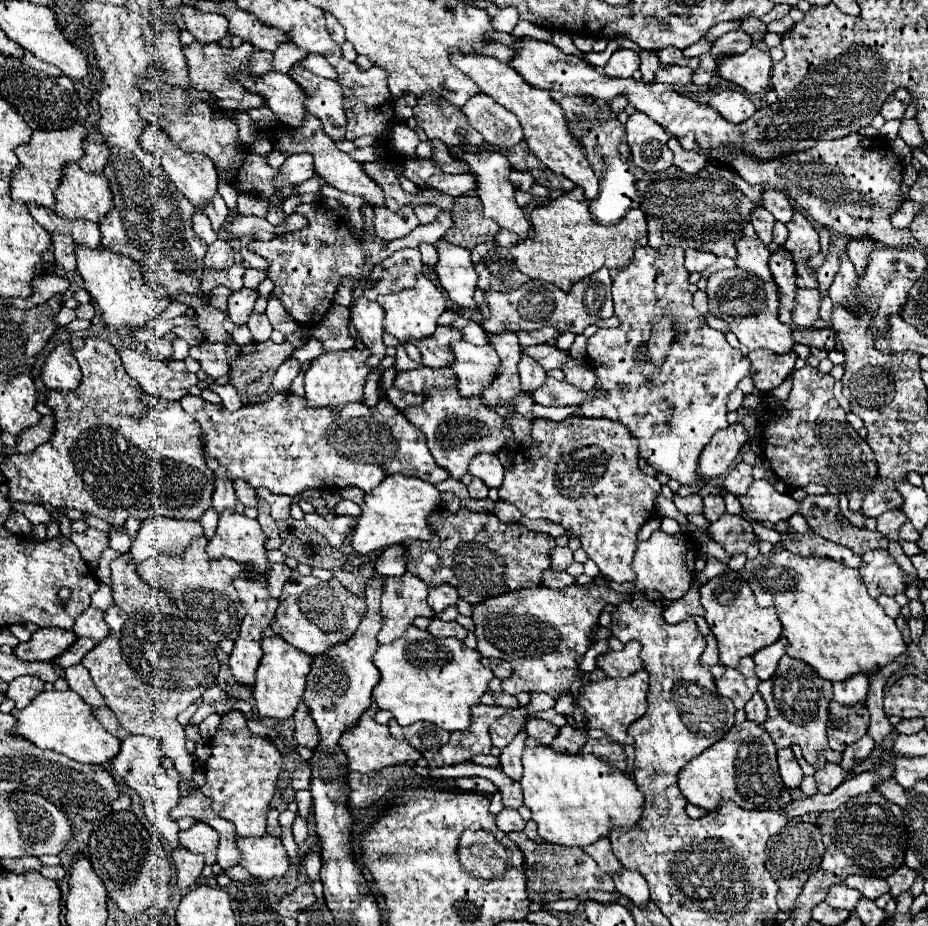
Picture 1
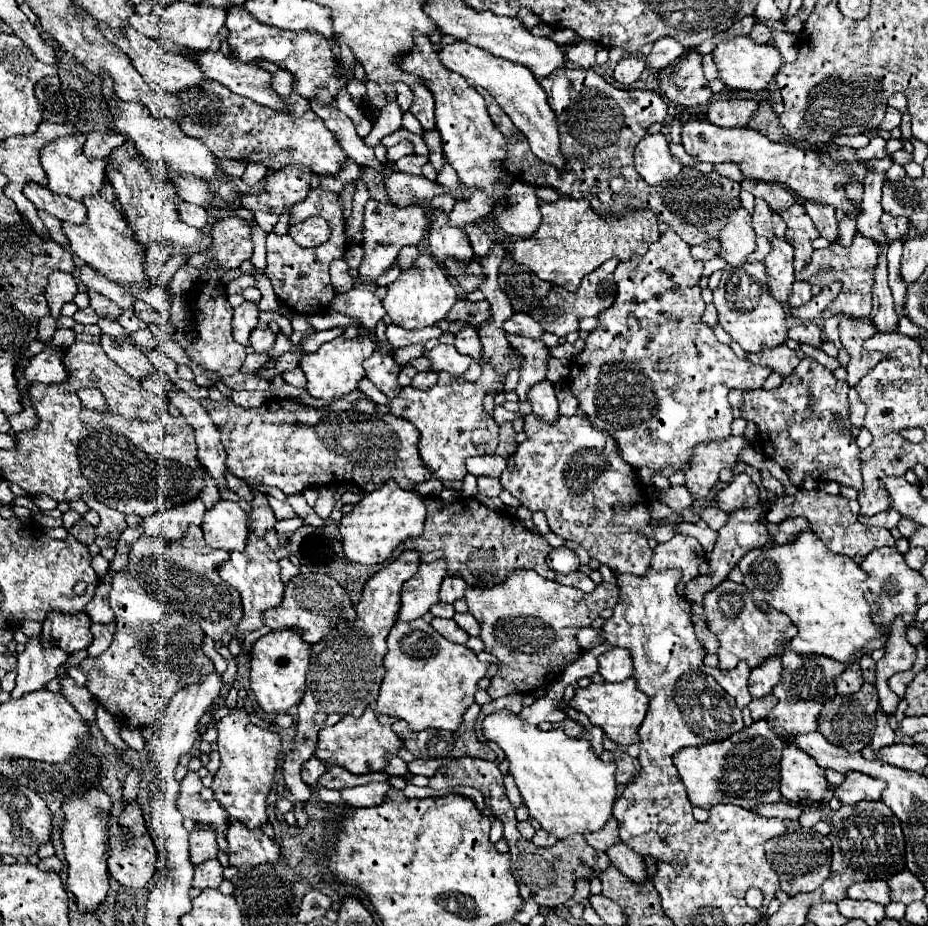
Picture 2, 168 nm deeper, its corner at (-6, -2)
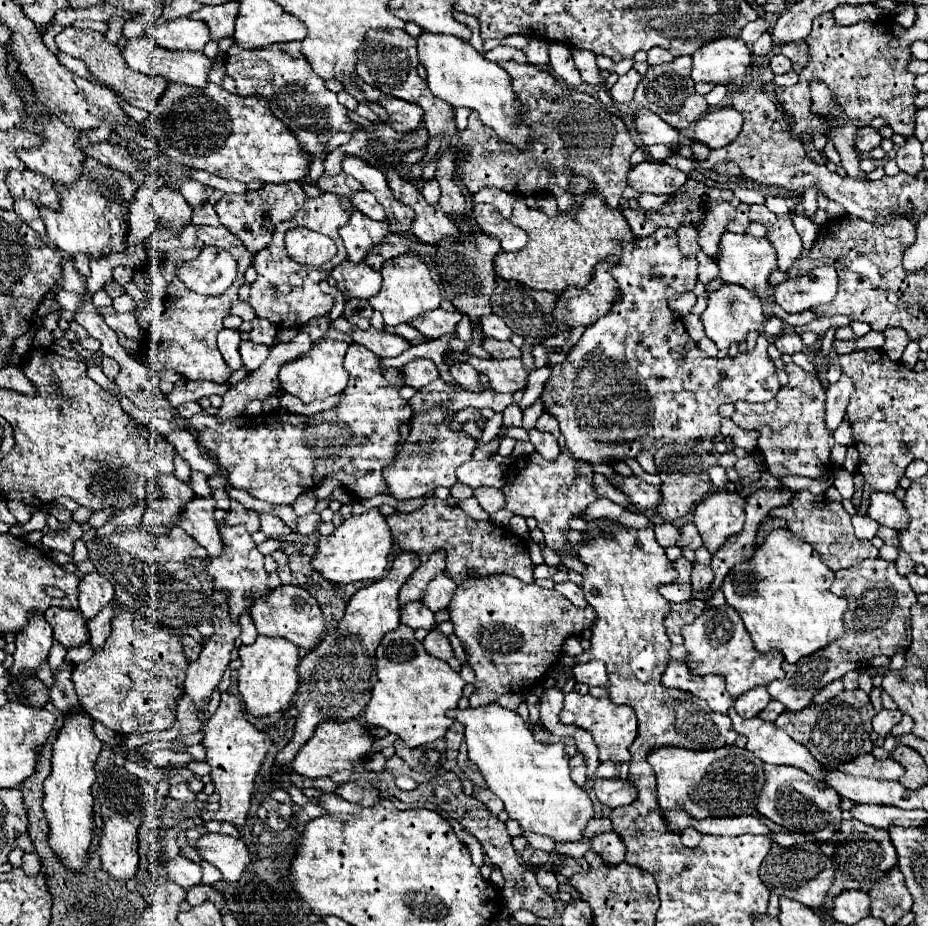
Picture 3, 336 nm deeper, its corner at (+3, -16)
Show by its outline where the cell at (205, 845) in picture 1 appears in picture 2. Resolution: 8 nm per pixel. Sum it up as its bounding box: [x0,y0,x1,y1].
[189,828,219,864]

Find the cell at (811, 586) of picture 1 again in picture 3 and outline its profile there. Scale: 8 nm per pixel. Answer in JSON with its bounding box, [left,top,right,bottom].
[722,528,848,664]

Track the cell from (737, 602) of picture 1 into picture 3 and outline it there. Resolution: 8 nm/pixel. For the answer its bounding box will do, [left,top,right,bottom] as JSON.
[682,604,784,698]

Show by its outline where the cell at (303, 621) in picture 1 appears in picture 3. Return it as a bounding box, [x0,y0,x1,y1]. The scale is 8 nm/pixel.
[250,584,324,650]

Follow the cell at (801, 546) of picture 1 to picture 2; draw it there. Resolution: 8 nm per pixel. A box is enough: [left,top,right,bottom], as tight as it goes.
[773,516,811,544]

